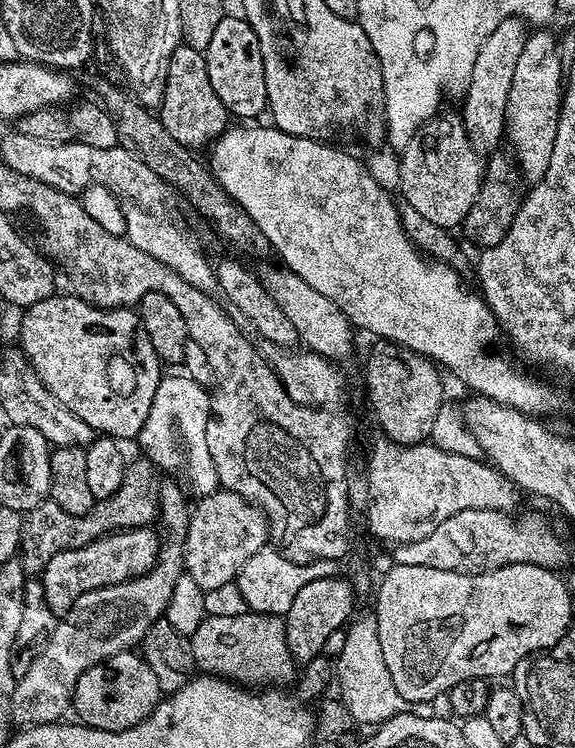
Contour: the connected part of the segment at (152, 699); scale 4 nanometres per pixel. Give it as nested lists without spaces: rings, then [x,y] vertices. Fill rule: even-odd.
[[[132,650],[114,654],[103,664],[90,666],[90,670],[86,670],[86,674],[82,674],[82,678],[78,678],[72,695],[71,711],[76,712],[75,719],[79,723],[85,724],[88,728],[121,732],[127,728],[138,726],[159,706],[162,699],[162,689],[158,678],[152,667],[144,660],[143,655],[137,654],[135,656],[136,654]]]

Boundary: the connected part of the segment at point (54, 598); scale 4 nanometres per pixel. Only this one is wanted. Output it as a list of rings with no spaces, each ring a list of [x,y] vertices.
[[[125,530],[123,532],[110,532],[108,535],[90,542],[86,546],[78,546],[74,550],[62,550],[62,554],[54,554],[50,562],[46,562],[44,571],[38,583],[44,589],[46,606],[57,618],[66,615],[90,590],[105,588],[111,584],[121,584],[123,580],[130,580],[148,571],[150,556],[144,553],[144,548],[152,544],[152,540],[140,530]]]

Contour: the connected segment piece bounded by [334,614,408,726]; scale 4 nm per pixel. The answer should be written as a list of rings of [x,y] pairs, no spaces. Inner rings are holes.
[[[368,614],[354,622],[355,620],[347,627],[344,648],[334,662],[336,683],[340,688],[338,694],[355,723],[378,726],[405,711],[408,702],[401,698],[390,678],[390,670],[386,667],[378,640],[375,617]]]

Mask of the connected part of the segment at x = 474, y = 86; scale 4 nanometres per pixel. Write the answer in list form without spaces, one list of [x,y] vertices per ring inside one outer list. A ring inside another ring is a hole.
[[[512,18],[509,24],[504,24],[488,41],[488,46],[481,53],[476,66],[475,76],[470,77],[470,86],[464,91],[464,124],[462,132],[469,144],[477,153],[492,152],[505,139],[506,102],[510,98],[510,84],[514,82],[514,70],[518,67],[518,54],[522,54],[522,46],[526,39],[525,25],[519,19]]]

